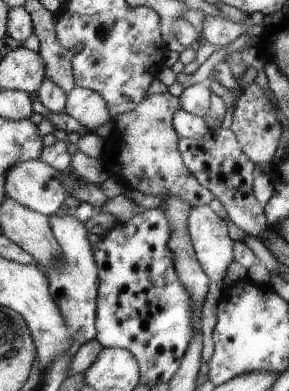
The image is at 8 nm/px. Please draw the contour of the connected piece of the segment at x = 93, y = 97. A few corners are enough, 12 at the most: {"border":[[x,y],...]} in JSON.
{"border":[[77,86],[64,113],[89,133],[112,120],[100,93]]}

